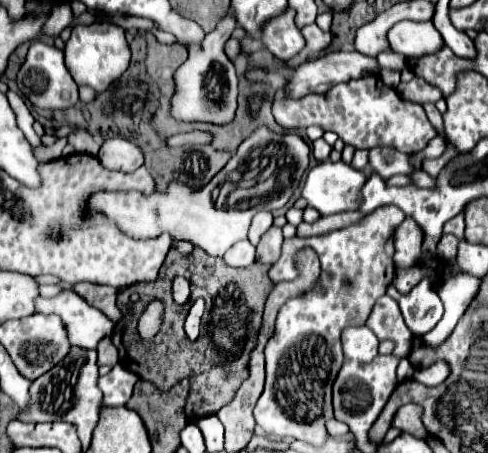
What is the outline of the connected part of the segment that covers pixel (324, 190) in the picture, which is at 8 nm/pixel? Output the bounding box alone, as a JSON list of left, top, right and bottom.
[302,161,364,215]

